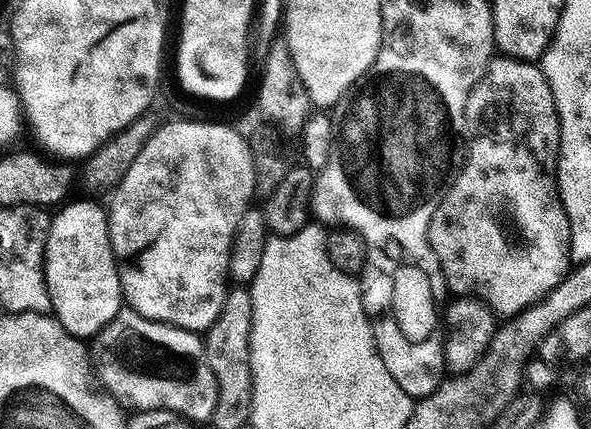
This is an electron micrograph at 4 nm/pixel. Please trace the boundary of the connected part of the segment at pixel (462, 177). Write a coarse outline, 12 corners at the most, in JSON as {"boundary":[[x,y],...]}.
{"boundary":[[496,55],[427,238],[516,317],[569,272],[555,100]]}

